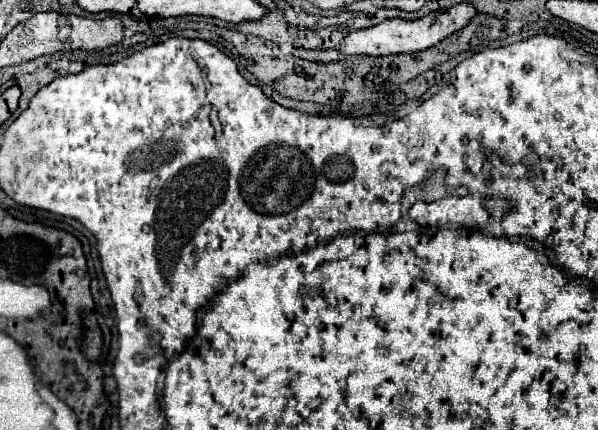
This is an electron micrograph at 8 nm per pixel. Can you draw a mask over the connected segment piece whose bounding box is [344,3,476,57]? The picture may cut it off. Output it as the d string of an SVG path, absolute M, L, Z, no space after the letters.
M460 3L454 5L446 11L434 11L424 15L422 19L406 21L406 19L386 19L380 25L352 31L344 37L344 55L356 57L356 55L372 55L372 57L384 57L384 55L394 55L394 53L416 53L428 47L434 47L454 31L462 29L472 17L476 15L476 9L472 5Z

